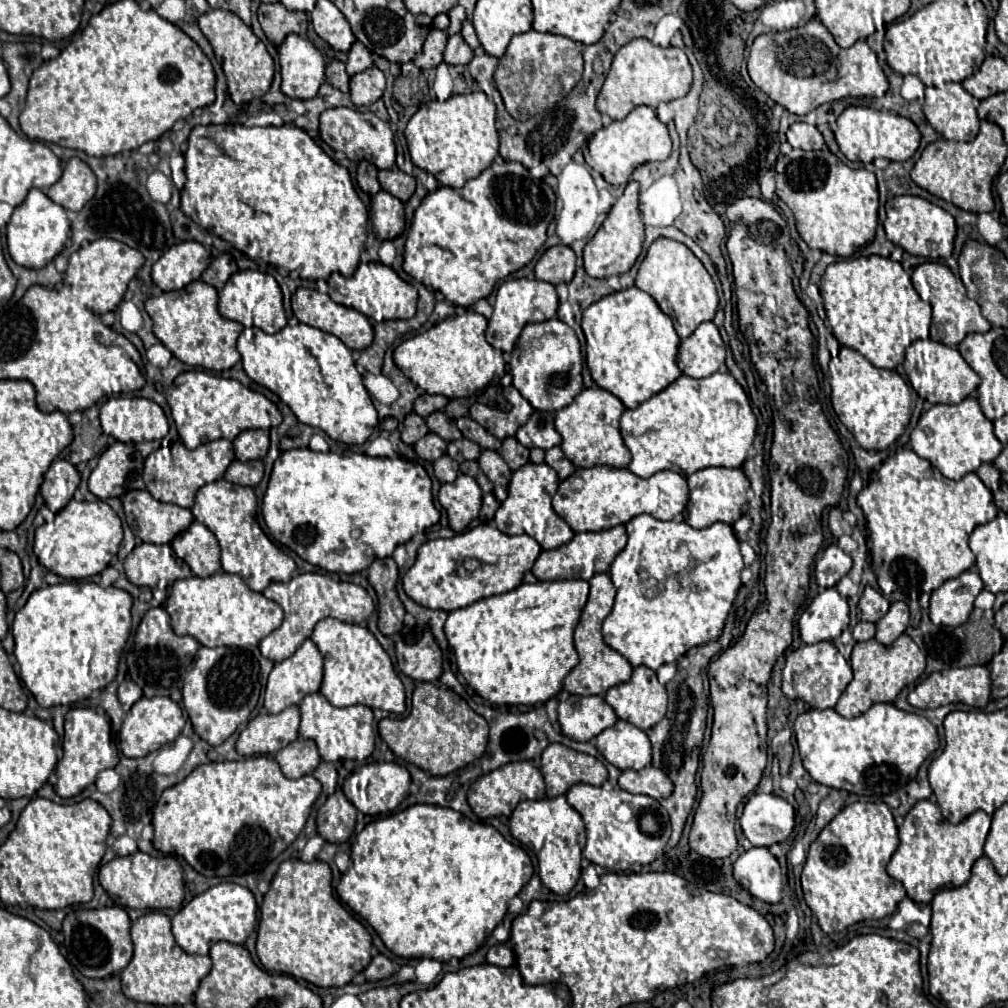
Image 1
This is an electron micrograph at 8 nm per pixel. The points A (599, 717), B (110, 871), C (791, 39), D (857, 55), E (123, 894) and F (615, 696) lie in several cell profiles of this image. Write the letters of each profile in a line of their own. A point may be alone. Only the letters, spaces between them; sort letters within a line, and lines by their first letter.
A
B E
C D
F

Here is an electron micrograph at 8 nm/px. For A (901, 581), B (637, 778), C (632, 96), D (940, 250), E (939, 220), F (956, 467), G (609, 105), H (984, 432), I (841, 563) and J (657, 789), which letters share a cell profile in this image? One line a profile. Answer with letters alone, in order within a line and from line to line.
A
B J
C G
D E
F H
I

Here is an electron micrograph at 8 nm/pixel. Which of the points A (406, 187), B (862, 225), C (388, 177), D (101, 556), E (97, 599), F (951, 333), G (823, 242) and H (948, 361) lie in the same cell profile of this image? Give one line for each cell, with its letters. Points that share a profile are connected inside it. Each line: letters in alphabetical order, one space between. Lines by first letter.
A C
B G
D
E
F
H

